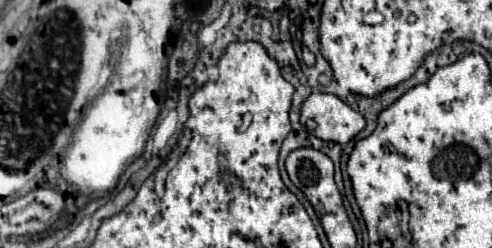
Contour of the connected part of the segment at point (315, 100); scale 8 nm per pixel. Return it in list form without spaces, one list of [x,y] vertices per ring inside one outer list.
[[[313,92],[303,102],[301,124],[311,136],[345,146],[365,128],[365,118],[337,96]]]

